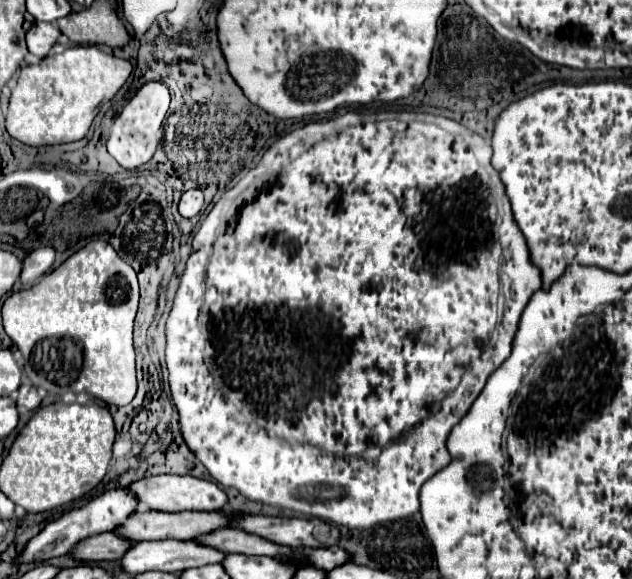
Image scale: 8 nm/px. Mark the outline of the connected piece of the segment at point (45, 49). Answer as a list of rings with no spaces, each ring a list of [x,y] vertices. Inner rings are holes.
[[[33,23],[31,29],[27,31],[27,47],[33,55],[37,55],[41,59],[51,51],[51,47],[59,39],[59,35],[61,35],[61,31],[53,23]]]

